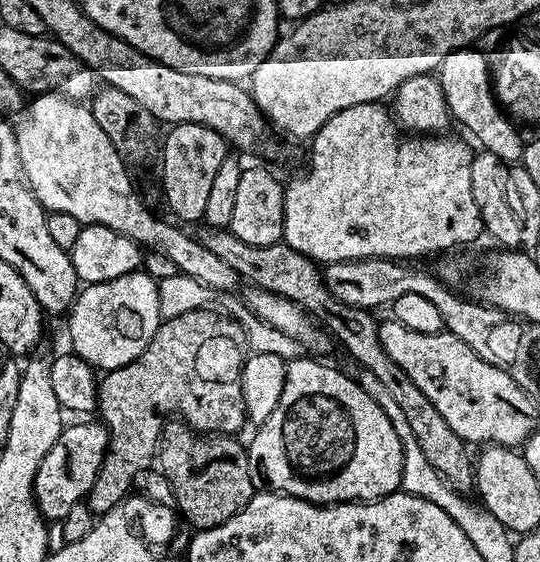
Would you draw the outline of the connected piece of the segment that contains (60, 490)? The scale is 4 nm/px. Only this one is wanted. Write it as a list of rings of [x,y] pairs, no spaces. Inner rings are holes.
[[[79,419],[76,425],[68,424],[63,433],[49,447],[45,459],[41,459],[41,467],[35,476],[35,500],[39,503],[39,512],[51,523],[62,522],[65,515],[69,515],[69,507],[80,504],[86,498],[87,492],[93,487],[97,479],[97,471],[101,471],[101,463],[107,454],[107,427],[98,420],[87,421],[91,419]]]

